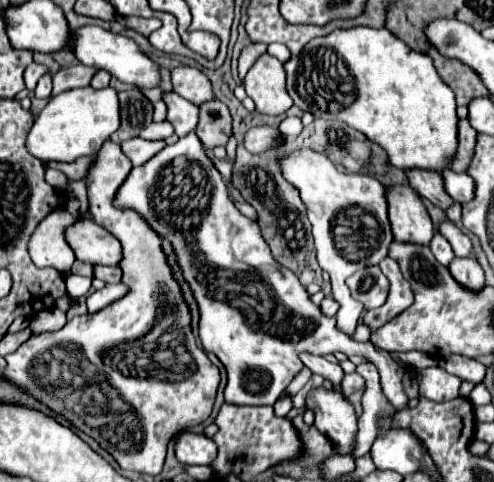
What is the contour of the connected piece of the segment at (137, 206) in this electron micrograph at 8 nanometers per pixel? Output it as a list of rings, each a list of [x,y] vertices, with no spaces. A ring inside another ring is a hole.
[[[195,132],[179,138],[179,142],[175,142],[173,146],[165,146],[145,164],[135,166],[125,182],[119,186],[113,198],[113,206],[117,206],[119,210],[135,210],[161,238],[171,240],[177,264],[183,272],[185,282],[191,286],[193,298],[199,306],[201,346],[205,352],[213,352],[227,370],[227,404],[275,404],[289,382],[301,372],[303,362],[299,356],[303,352],[315,356],[343,352],[345,356],[361,356],[373,362],[381,374],[383,394],[387,396],[391,406],[397,412],[407,408],[409,398],[401,386],[405,370],[389,356],[389,352],[373,346],[371,342],[357,342],[351,336],[341,334],[335,328],[335,318],[323,316],[319,306],[309,300],[309,294],[297,280],[297,276],[293,272],[281,270],[281,264],[277,264],[277,260],[273,258],[271,248],[259,230],[259,224],[243,216],[235,202],[229,198],[221,174],[217,172],[213,160],[207,156],[205,146]],[[205,214],[215,214],[215,220],[211,220],[213,224],[209,224],[211,228],[207,230],[207,236],[213,236],[213,244],[209,240],[207,260],[205,254],[197,250],[197,242],[193,242],[191,238],[191,232],[197,228],[195,224],[199,224],[199,218],[205,218]],[[173,224],[177,232],[181,230],[187,240],[191,238],[189,248],[187,242],[179,234],[175,234],[175,230],[171,228]],[[189,252],[193,254],[193,258],[189,258]],[[237,270],[257,270],[257,274]],[[259,274],[261,278],[265,278],[265,282],[269,282],[269,286],[273,286],[273,290],[259,278]]]

